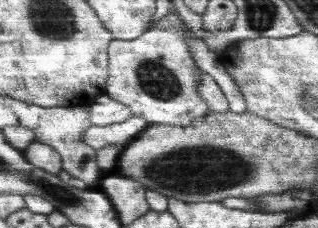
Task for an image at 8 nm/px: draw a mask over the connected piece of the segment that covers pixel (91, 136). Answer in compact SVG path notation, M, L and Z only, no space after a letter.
M133 115L133 118L114 125L95 126L85 131L83 140L89 146L95 147L98 151L109 145L121 145L123 148L131 146L151 123L142 116Z

